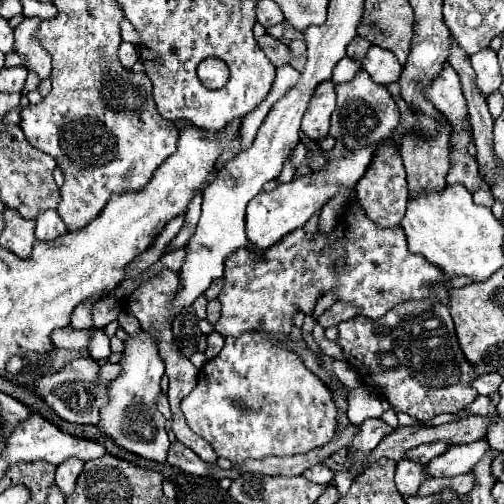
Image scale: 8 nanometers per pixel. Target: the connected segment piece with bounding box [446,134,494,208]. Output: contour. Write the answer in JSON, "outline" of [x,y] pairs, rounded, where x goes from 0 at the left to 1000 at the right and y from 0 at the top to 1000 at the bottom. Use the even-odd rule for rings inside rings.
{"outline":[[[909,266],[901,278],[893,278],[893,317],[897,317],[897,333],[889,341],[889,365],[917,365],[933,377],[933,385],[940,389],[940,401],[952,409],[976,409],[980,405],[980,389],[972,381],[972,373],[964,369],[964,361],[952,353],[948,341],[948,321],[925,302],[925,290],[933,286],[933,270],[929,266]]]}

